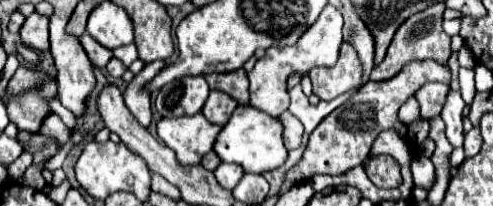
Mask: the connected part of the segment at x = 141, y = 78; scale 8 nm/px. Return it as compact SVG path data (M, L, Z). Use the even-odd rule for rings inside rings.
M150 62L144 66L144 70L134 76L134 80L128 84L126 92L124 92L124 102L130 108L130 112L136 116L136 120L148 128L150 120L152 120L152 108L150 108L150 96L144 92L144 84L148 80L152 80L162 68L166 66L166 62Z

